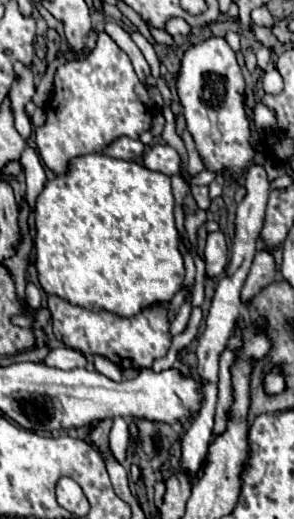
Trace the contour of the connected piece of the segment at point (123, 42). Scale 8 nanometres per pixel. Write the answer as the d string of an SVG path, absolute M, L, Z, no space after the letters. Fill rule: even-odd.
M107 23L104 31L119 45L119 47L121 47L121 49L123 49L123 51L129 53L129 57L143 57L141 51L139 51L139 47L131 41L129 33L127 33L123 27L119 27L117 23Z

